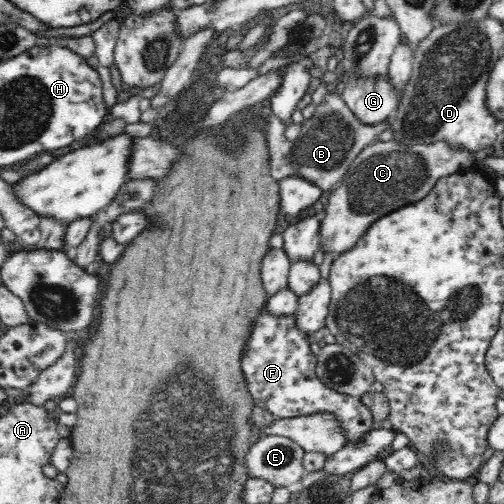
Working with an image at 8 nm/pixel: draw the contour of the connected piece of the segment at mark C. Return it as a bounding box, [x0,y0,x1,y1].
[319,140,473,258]

